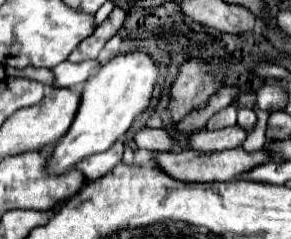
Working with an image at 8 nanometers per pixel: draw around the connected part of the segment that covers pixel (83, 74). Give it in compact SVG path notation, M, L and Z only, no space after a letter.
M97 61L89 63L59 63L51 69L53 73L53 85L55 89L68 88L74 93L82 93L85 81L99 69Z

